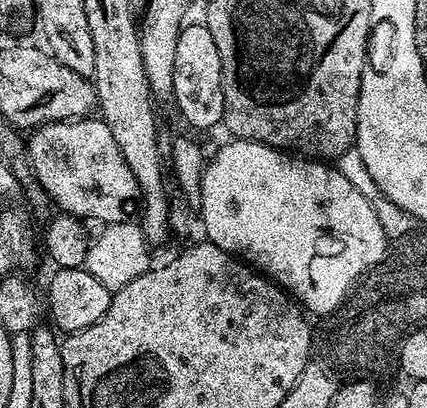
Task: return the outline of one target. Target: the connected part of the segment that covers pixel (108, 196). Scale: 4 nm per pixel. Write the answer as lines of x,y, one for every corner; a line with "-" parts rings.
96,116
46,122
31,134
27,139
27,161
32,161
41,188
64,209
61,211
65,215
81,220
97,218
100,224
122,222
131,215
132,201
138,198
134,172
130,172
107,122

